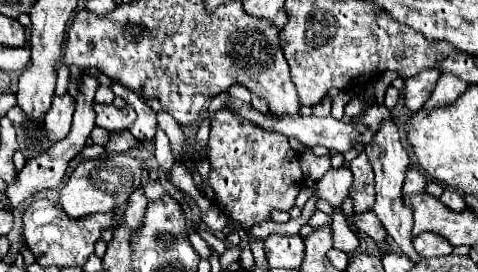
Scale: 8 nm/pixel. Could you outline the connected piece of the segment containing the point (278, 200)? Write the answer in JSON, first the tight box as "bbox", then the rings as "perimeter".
{"bbox":[209,109,303,233],"perimeter":[[[219,109],[211,121],[209,163],[209,185],[227,207],[231,219],[239,221],[247,233],[253,225],[269,221],[271,211],[289,211],[295,205],[303,173],[297,151],[289,147],[287,137],[281,133],[267,133],[229,109]]]}

